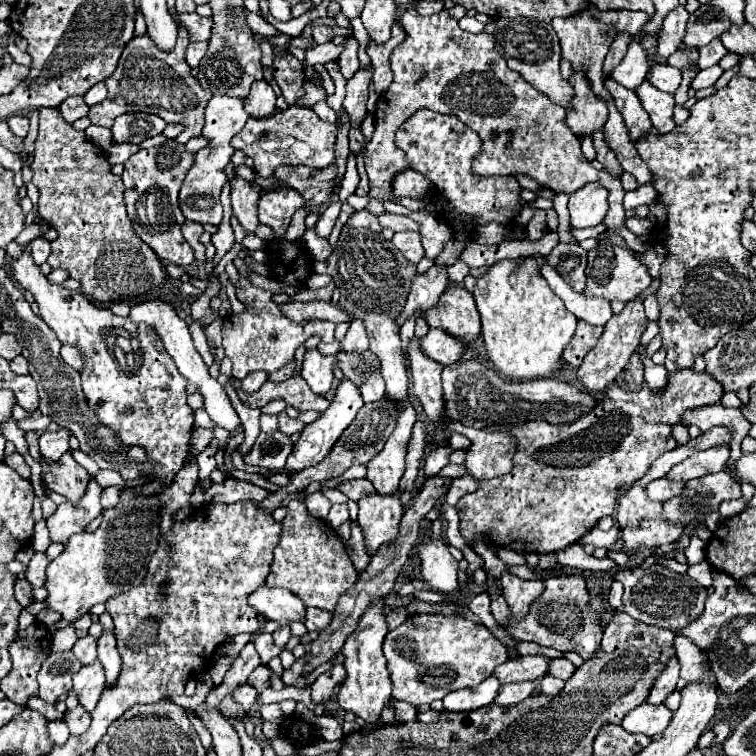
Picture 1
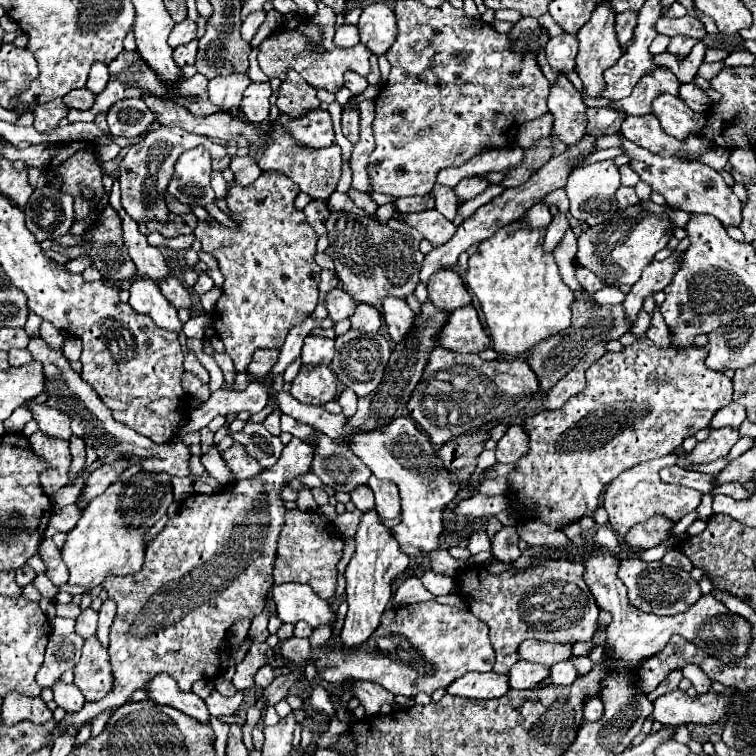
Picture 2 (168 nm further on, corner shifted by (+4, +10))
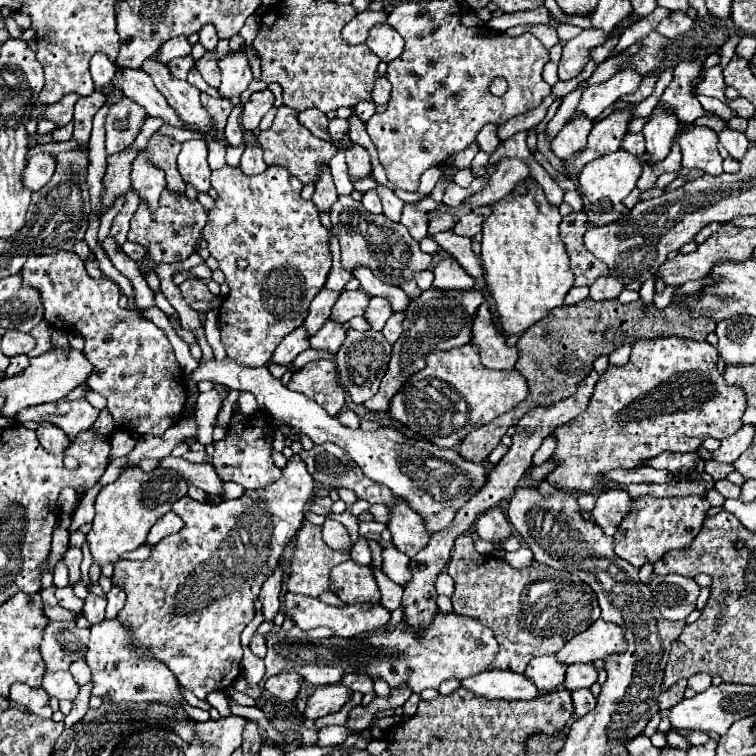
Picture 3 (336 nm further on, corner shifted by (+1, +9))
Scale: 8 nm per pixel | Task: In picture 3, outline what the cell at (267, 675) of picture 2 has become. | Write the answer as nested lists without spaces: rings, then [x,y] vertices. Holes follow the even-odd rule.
[[[277,673],[267,679],[265,689],[281,701],[293,701],[299,693],[299,679],[297,673]]]

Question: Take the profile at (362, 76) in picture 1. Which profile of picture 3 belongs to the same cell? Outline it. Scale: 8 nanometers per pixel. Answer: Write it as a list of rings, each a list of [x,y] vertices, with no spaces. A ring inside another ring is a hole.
[[[351,143],[347,149],[347,165],[349,165],[349,177],[351,181],[371,175],[371,161],[369,151],[357,143]]]

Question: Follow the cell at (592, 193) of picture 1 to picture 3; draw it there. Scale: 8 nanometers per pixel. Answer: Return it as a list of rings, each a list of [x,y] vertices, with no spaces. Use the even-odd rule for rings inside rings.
[[[623,149],[587,163],[587,167],[583,167],[579,175],[579,193],[589,221],[597,227],[615,223],[625,209],[623,199],[633,191],[639,175],[641,175],[641,163],[637,161],[635,155],[627,155]]]

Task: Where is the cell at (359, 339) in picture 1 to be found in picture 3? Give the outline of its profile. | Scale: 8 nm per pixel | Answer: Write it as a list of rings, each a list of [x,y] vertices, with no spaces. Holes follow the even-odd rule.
[[[371,297],[369,307],[365,311],[365,319],[367,319],[367,323],[371,325],[373,331],[381,331],[385,327],[387,319],[391,317],[391,313],[393,311],[391,311],[391,305],[387,303],[387,299],[383,299],[383,297]]]

